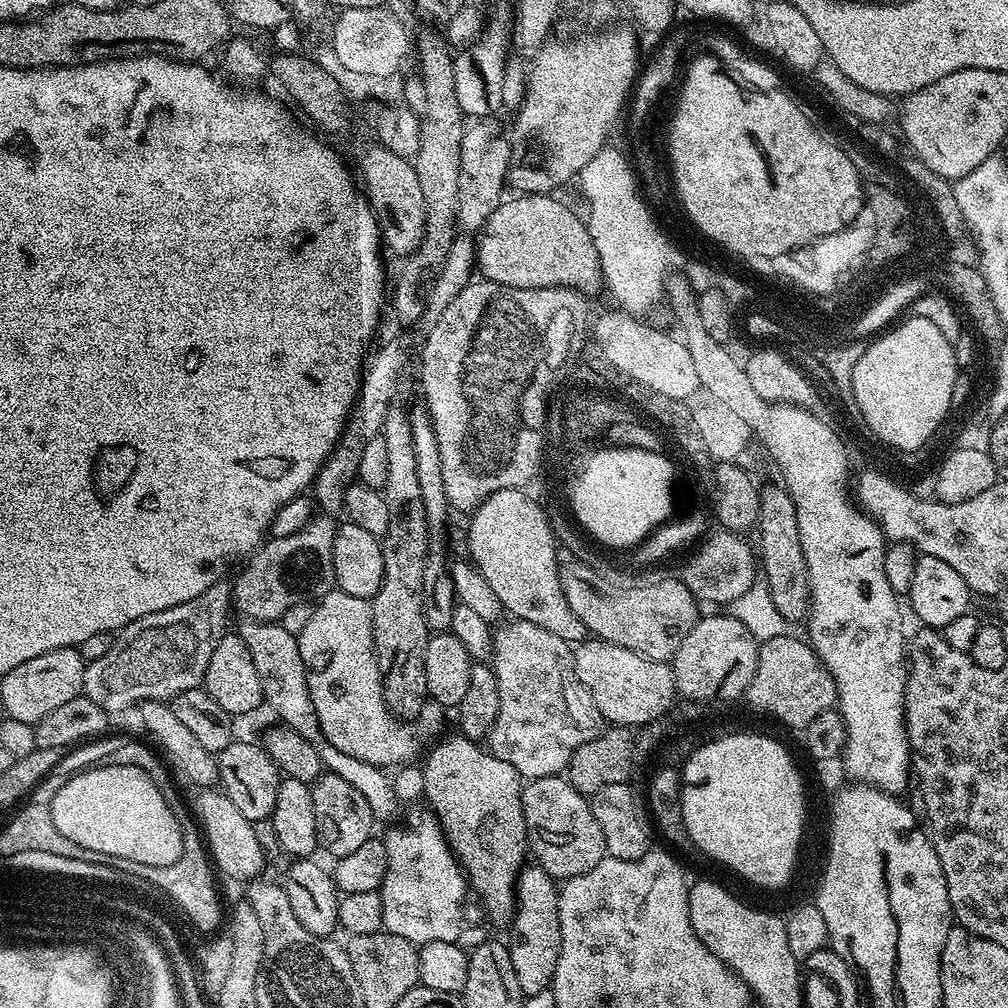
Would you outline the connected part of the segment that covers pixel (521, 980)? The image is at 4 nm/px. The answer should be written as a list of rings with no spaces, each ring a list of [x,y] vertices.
[[[525,866],[516,879],[516,914],[510,921],[512,937],[506,940],[514,975],[525,996],[551,988],[558,950],[562,950],[562,926],[558,922],[558,884],[546,869]]]

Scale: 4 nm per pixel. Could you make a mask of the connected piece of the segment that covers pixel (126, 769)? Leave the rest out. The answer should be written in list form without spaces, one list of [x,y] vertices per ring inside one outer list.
[[[102,765],[80,771],[53,794],[50,807],[58,831],[97,856],[144,863],[148,870],[168,867],[182,856],[182,820],[171,812],[149,774],[136,765]]]

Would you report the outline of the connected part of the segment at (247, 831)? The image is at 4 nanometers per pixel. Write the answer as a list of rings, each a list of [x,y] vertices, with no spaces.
[[[211,788],[201,791],[196,800],[195,819],[201,822],[209,855],[217,868],[230,878],[244,880],[259,877],[264,866],[264,850],[254,830],[253,821],[243,817],[238,806],[223,791]]]

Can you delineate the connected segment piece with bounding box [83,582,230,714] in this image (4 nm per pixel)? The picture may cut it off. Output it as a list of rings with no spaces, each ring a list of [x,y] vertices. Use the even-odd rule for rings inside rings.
[[[221,582],[210,586],[206,594],[194,598],[185,604],[174,606],[170,610],[162,610],[154,614],[146,614],[134,623],[121,628],[113,639],[110,650],[102,654],[102,658],[87,661],[84,669],[83,695],[90,698],[98,706],[102,706],[109,714],[120,712],[123,708],[139,706],[144,700],[171,701],[172,697],[182,694],[191,688],[203,685],[206,666],[210,666],[210,654],[214,654],[214,646],[225,636],[228,624],[228,608],[230,612],[230,588]]]

